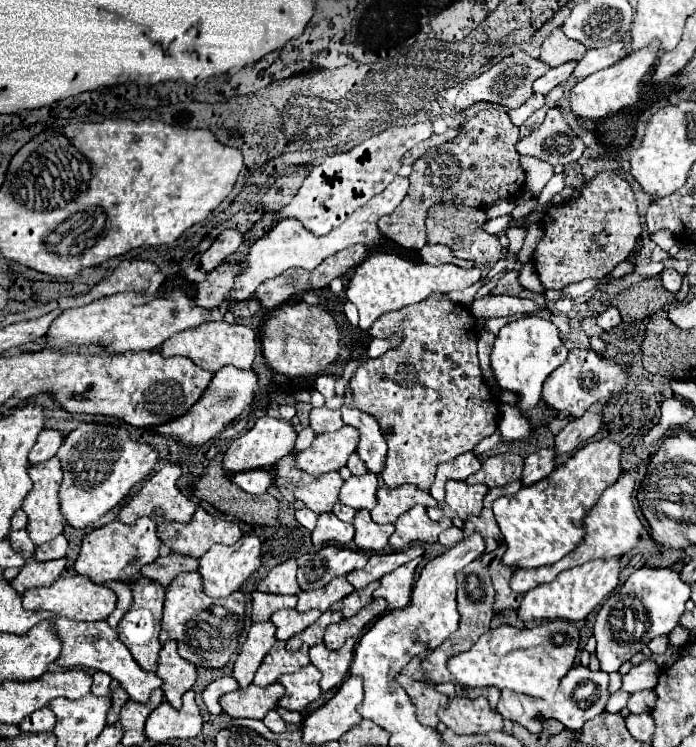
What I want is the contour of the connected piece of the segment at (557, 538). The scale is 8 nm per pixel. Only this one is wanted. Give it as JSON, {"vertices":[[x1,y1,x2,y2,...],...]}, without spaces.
{"vertices":[[608,438,588,442,586,446,576,450,574,456,570,456,566,462,558,464,548,478,544,478,532,486,520,488,518,494,498,498,492,504,492,512,496,516,496,522,502,530,506,546,508,546,508,550,502,558,504,564,510,568,538,568,538,566,554,564,556,560,570,554,580,544,580,540,584,538,584,524,582,522,584,522,588,510,594,508,594,504,602,496,602,492,608,486,612,486,618,480,618,476,622,474,620,452,622,452,620,446]]}

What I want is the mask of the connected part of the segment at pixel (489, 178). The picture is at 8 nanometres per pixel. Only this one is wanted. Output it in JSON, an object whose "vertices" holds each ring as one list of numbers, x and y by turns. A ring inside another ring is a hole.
{"vertices":[[486,108,470,118,460,134,436,148,430,148,412,166,410,190,400,206,378,220,380,232,402,248,420,250,424,240,424,220,430,206,440,202,460,202,470,208,486,208,494,200,514,200,524,186,524,170,514,152,518,128,510,122,504,108],[514,138,514,140,512,140]]}

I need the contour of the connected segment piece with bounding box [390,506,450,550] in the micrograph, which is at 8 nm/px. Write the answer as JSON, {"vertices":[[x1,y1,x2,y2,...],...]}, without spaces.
{"vertices":[[414,506,402,516,398,516,394,526,396,530,390,536,390,546,402,550,412,542,430,542,430,544,438,542,438,534,450,526,450,520,442,518,438,522,432,522,426,514,426,508]]}

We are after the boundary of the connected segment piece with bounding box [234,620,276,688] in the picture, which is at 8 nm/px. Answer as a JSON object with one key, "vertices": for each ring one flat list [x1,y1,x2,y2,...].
{"vertices":[[270,620,260,622,260,624,252,624,252,628,248,630,246,642,234,662,234,678,240,688,246,688,252,682,254,672,262,664,262,658,276,644,274,632,276,632,276,628]]}

